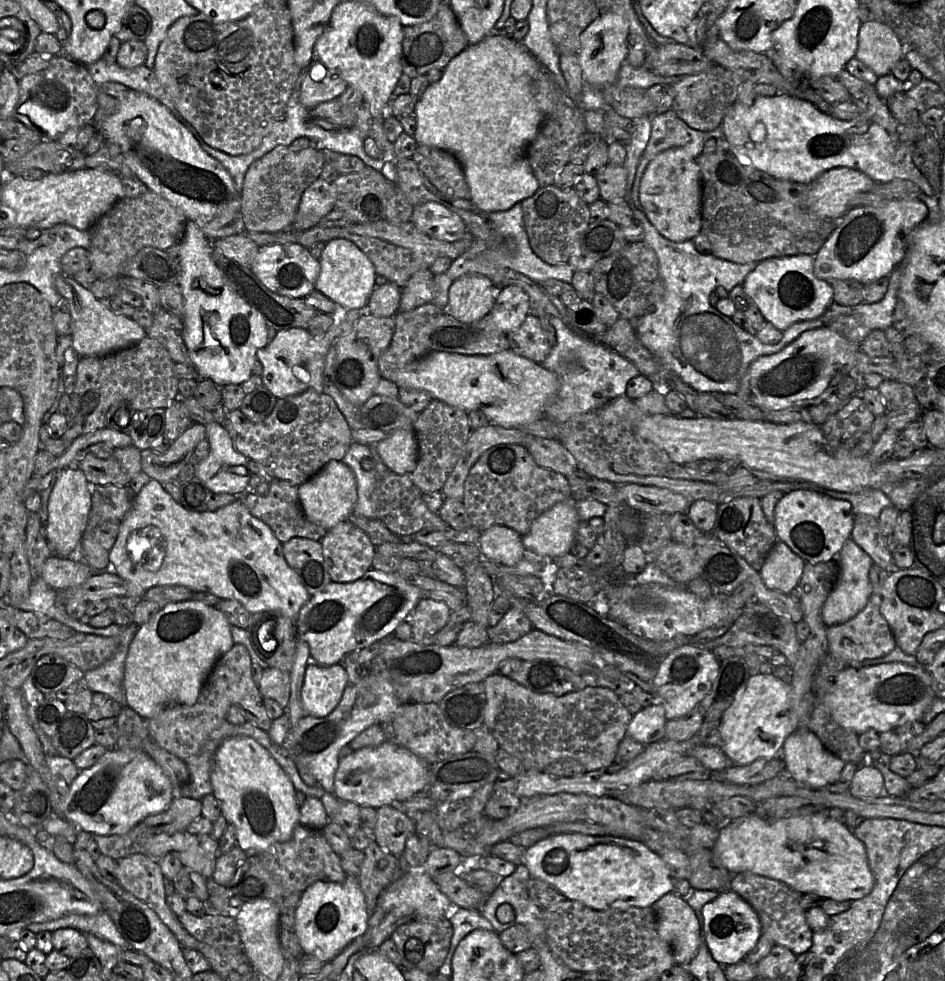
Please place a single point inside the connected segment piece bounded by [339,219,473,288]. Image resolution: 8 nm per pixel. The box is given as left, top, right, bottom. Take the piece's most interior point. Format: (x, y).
(397, 251)

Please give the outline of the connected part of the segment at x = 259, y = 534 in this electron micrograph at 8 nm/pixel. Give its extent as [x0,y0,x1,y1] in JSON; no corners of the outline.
[109,479,311,624]

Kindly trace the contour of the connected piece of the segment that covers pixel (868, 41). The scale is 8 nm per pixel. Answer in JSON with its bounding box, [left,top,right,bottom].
[855,20,905,77]

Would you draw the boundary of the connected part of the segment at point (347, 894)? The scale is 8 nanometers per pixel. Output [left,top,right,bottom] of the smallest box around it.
[295,875,370,963]

